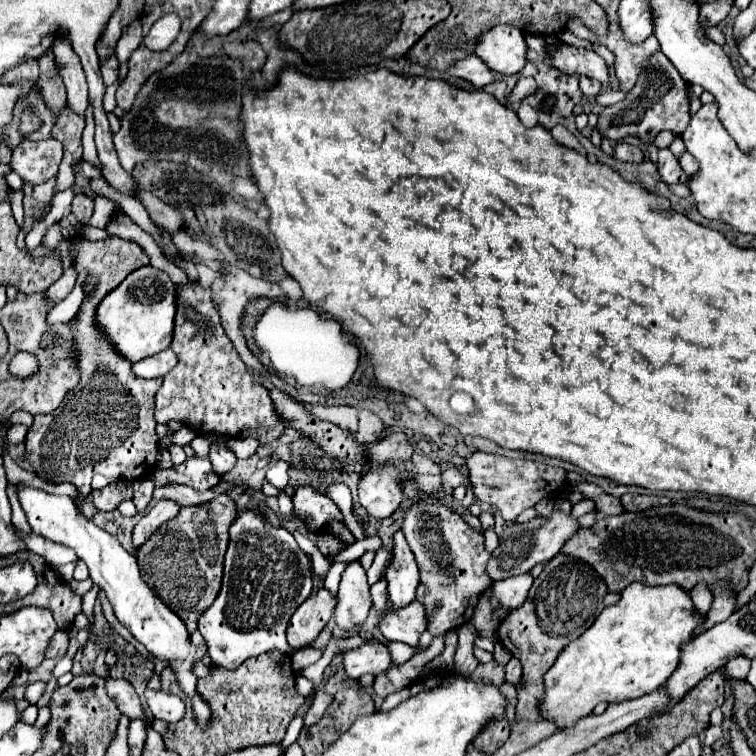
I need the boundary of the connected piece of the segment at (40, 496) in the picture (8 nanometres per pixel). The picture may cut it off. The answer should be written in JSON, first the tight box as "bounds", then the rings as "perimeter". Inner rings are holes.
{"bounds":[18,486,212,728],"perimeter":[[[18,486],[18,496],[20,496],[20,504],[26,512],[26,518],[32,526],[32,532],[36,532],[44,538],[50,538],[58,544],[66,544],[66,546],[76,550],[78,558],[86,562],[92,582],[106,592],[120,624],[126,626],[130,630],[130,634],[154,658],[168,664],[168,668],[176,674],[178,686],[192,700],[194,722],[198,726],[206,728],[212,720],[212,710],[198,694],[198,690],[196,690],[198,678],[192,672],[194,664],[200,662],[206,654],[206,646],[198,644],[202,636],[198,632],[194,632],[194,634],[188,632],[186,624],[182,624],[182,620],[140,578],[136,558],[130,552],[126,552],[122,548],[122,544],[118,544],[118,540],[114,540],[114,536],[110,536],[108,532],[102,532],[102,528],[98,528],[90,520],[86,520],[86,516],[76,508],[76,504],[70,496],[54,496],[54,494],[48,494],[44,490],[26,488],[26,486]],[[192,636],[196,642],[192,642]]]}

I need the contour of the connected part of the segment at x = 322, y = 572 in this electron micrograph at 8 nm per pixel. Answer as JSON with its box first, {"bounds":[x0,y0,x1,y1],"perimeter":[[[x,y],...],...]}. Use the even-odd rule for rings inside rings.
{"bounds":[308,546,330,580],"perimeter":[[[316,546],[312,548],[312,552],[308,550],[308,554],[312,556],[312,570],[314,570],[316,578],[318,578],[318,580],[324,580],[326,574],[328,574],[328,570],[330,570],[330,560],[328,560]]]}

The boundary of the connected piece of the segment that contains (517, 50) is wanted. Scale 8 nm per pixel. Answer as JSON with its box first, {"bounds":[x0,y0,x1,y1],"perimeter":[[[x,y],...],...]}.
{"bounds":[476,26,526,76],"perimeter":[[[494,26],[480,36],[476,54],[494,70],[506,76],[518,74],[526,66],[526,38],[518,28]]]}

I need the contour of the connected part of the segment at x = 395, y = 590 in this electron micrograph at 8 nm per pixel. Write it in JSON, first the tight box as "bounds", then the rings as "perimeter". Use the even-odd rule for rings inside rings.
{"bounds":[386,532,420,608],"perimeter":[[[402,532],[394,534],[394,558],[386,570],[386,580],[392,608],[404,608],[416,598],[420,572]]]}

